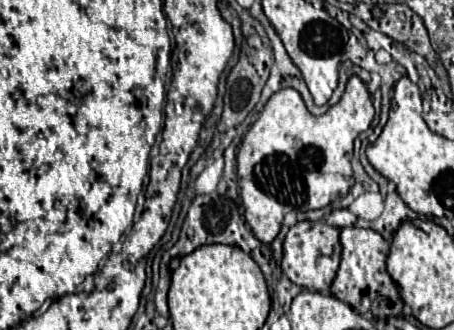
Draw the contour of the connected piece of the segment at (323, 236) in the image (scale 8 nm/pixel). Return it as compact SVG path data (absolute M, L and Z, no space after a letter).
M297 222L293 228L289 228L285 242L283 242L283 274L301 288L315 288L317 292L329 292L331 282L339 270L341 262L341 242L339 242L339 230L319 222Z

